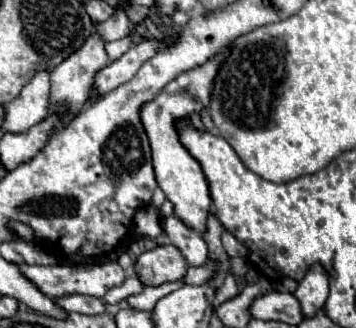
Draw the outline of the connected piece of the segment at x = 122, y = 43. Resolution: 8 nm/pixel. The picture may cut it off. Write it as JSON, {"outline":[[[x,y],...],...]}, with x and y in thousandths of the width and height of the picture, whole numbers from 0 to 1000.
{"outline":[[[351,110],[351,116],[329,122],[329,128],[301,128],[301,134],[295,134],[295,159],[301,159],[306,183],[317,189],[317,183],[329,183],[334,171],[346,171],[346,165],[362,152],[362,140],[368,140],[368,110]]]}

